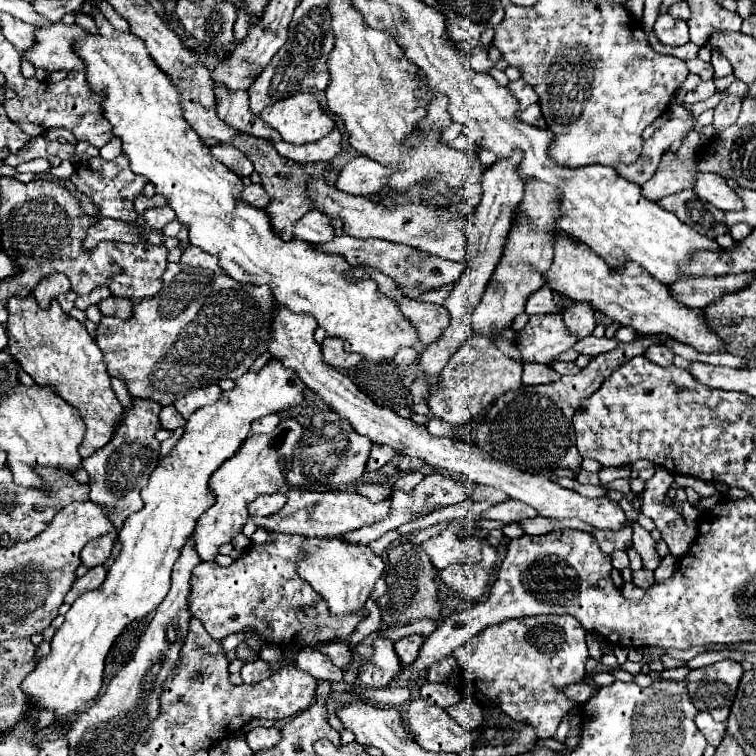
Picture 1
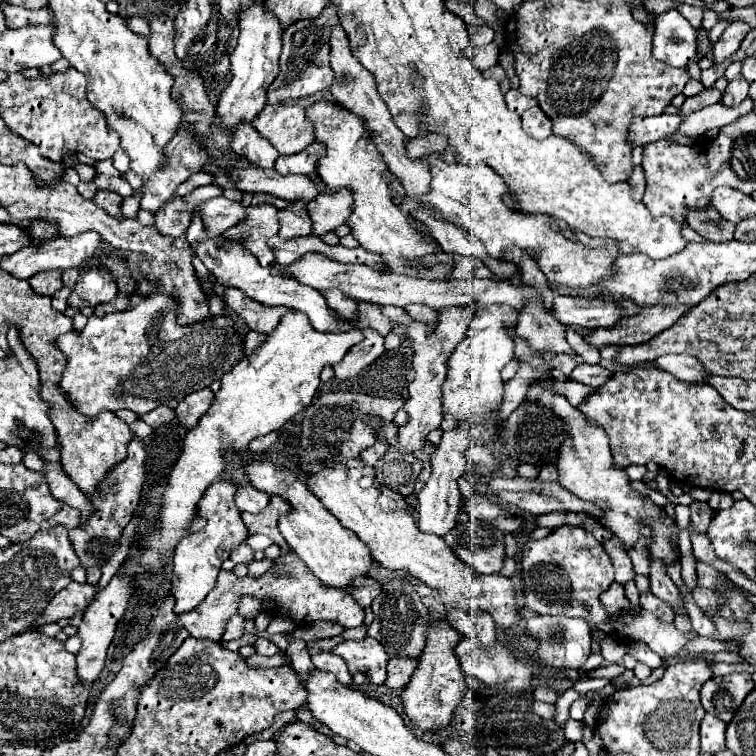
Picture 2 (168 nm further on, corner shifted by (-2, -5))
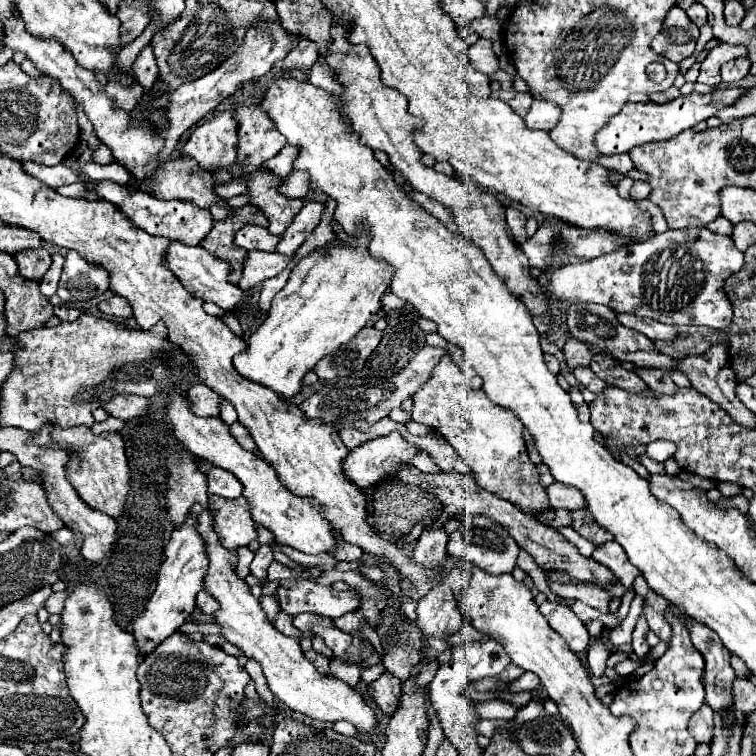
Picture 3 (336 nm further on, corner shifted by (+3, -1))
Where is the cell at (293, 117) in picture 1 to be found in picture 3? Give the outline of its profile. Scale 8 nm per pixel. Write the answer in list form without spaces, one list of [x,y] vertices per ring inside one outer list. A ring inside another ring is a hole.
[[[254,104],[238,106],[234,110],[234,120],[238,124],[236,162],[242,166],[244,174],[250,174],[260,168],[260,164],[276,156],[276,152],[280,152],[280,148],[286,144],[284,136],[280,136],[280,132],[272,128],[272,120],[268,120],[268,116],[264,116],[264,112],[260,112],[260,108],[256,108]]]

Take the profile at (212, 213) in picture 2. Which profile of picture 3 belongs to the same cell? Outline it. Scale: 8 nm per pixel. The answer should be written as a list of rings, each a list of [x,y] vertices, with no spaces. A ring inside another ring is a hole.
[[[100,180],[98,186],[100,188],[100,194],[104,200],[108,200],[110,204],[114,204],[124,216],[128,216],[138,228],[146,230],[148,234],[152,236],[164,236],[168,240],[180,240],[184,244],[190,244],[190,246],[198,246],[206,234],[212,230],[212,216],[208,210],[202,210],[202,208],[196,208],[194,204],[188,204],[188,202],[182,202],[182,200],[160,200],[160,198],[154,198],[150,194],[144,194],[144,192],[128,192],[124,186],[112,182],[112,180]]]

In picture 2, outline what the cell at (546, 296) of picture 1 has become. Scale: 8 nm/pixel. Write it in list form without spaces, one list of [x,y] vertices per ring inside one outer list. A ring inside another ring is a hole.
[[[555,296],[553,316],[563,326],[579,328],[609,328],[619,320],[619,308],[603,300],[583,300],[571,296]]]

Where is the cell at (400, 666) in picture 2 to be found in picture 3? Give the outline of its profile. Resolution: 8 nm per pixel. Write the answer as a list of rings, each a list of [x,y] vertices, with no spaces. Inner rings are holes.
[[[384,672],[378,680],[374,680],[368,688],[372,700],[376,702],[376,706],[386,714],[392,716],[392,712],[396,712],[396,708],[400,706],[400,696],[402,696],[402,686],[400,680],[396,680],[396,676]]]

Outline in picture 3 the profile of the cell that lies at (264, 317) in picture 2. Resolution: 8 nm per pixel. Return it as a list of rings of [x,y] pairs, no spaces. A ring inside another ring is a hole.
[[[170,240],[168,252],[164,256],[164,264],[184,284],[184,288],[188,288],[188,292],[192,292],[196,298],[202,298],[204,302],[214,302],[224,310],[234,310],[236,306],[240,306],[244,302],[246,292],[240,290],[236,284],[228,284],[228,280],[226,280],[230,266],[226,262],[210,256],[210,252],[206,252],[202,246],[188,246],[184,242]]]

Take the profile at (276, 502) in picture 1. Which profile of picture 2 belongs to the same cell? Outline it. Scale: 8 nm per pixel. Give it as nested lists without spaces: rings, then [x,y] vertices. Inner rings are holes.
[[[241,482],[241,486],[237,488],[237,508],[241,512],[249,512],[249,514],[259,514],[261,510],[267,508],[271,496],[267,492],[259,492],[253,484],[247,482]]]

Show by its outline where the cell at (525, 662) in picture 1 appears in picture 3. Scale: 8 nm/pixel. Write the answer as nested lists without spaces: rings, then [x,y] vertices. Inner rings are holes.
[[[544,602],[540,604],[540,612],[548,620],[548,624],[566,640],[572,652],[582,652],[588,646],[588,630],[568,606],[558,602]]]

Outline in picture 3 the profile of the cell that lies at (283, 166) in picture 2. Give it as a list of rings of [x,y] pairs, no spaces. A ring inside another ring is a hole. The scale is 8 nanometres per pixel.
[[[286,144],[272,160],[264,162],[262,166],[264,166],[268,172],[272,172],[274,176],[284,178],[284,176],[288,176],[288,172],[292,170],[292,162],[296,160],[296,156],[298,156],[298,148]]]

